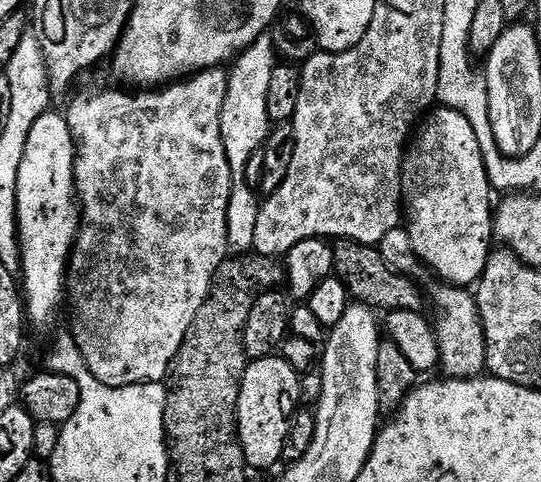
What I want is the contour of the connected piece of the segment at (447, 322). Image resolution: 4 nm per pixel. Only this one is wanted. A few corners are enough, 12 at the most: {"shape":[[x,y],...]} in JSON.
{"shape":[[438,284],[434,306],[440,370],[477,378],[486,341],[477,297]]}

